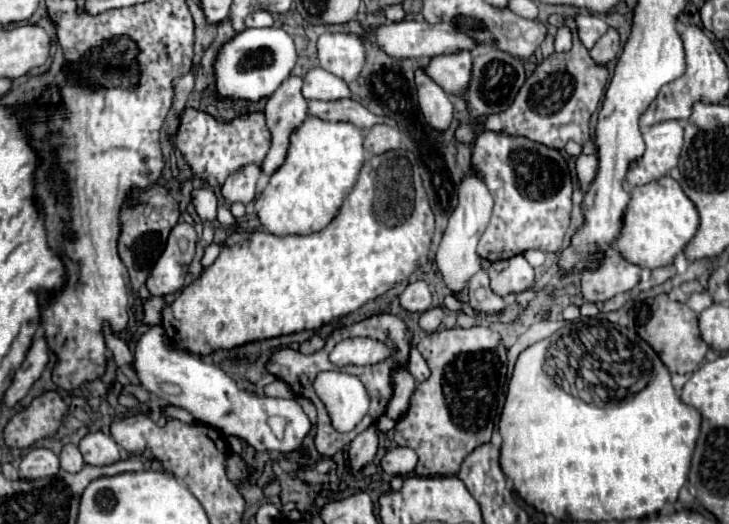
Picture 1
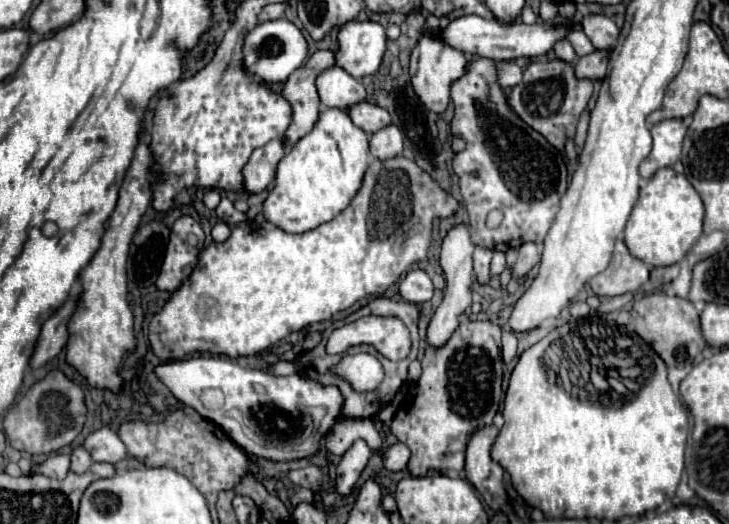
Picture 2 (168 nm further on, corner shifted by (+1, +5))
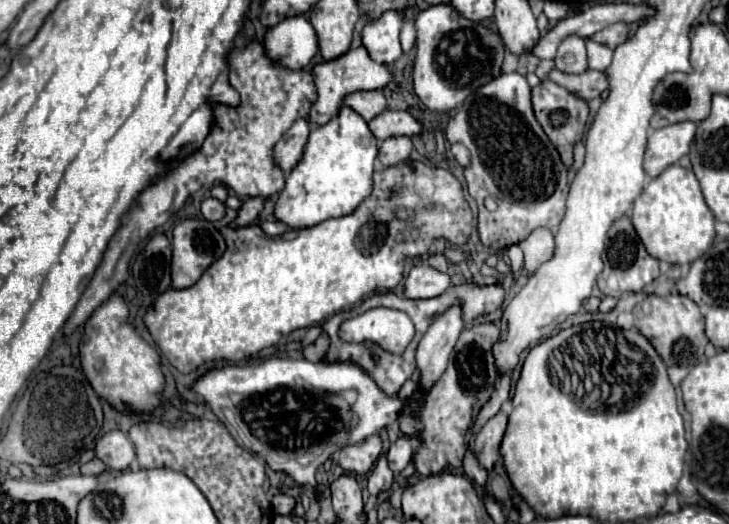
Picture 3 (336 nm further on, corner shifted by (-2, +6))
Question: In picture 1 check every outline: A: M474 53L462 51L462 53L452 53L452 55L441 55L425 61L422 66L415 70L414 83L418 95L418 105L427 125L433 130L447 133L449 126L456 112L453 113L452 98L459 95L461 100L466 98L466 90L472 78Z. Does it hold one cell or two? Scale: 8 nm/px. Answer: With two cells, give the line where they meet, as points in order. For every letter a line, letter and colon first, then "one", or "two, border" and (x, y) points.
A: two, border (423, 65), (424, 70), (452, 97)

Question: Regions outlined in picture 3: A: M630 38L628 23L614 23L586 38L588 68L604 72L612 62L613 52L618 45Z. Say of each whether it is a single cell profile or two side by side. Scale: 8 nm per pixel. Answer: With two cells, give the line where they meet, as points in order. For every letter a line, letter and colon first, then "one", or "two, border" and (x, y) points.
A: two, border (588, 37), (591, 41), (599, 42), (613, 50)

